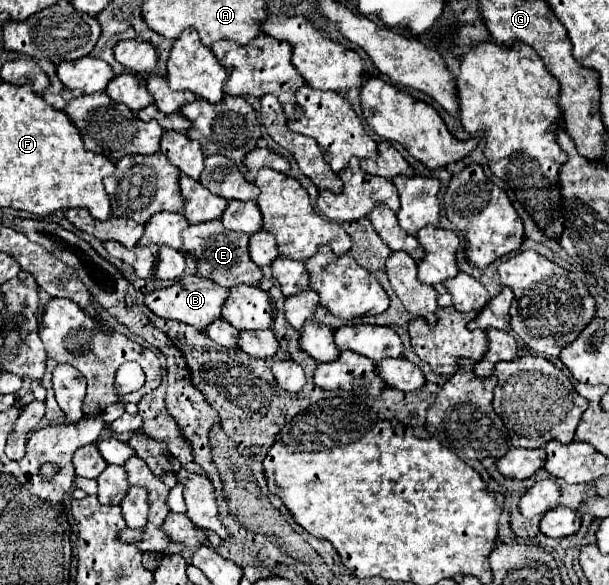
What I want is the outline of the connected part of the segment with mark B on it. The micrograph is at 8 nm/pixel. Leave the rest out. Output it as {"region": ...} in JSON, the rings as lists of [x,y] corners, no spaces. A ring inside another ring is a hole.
{"region":[[[188,275],[188,277],[182,277],[180,281],[176,281],[174,285],[166,287],[166,289],[158,289],[158,291],[148,293],[144,303],[154,315],[158,315],[162,319],[182,321],[182,323],[194,325],[198,331],[204,331],[206,325],[210,325],[216,319],[220,319],[222,301],[226,301],[226,293],[230,293],[230,291],[220,287],[220,285],[216,285],[210,279],[198,277],[198,275]]]}

